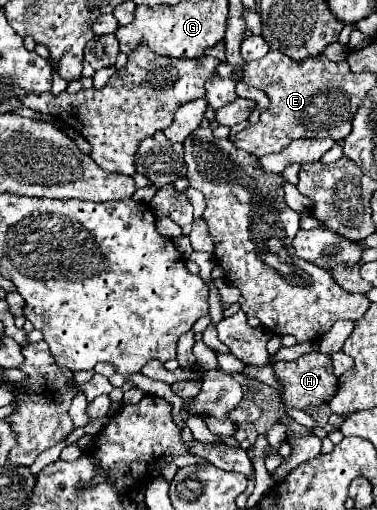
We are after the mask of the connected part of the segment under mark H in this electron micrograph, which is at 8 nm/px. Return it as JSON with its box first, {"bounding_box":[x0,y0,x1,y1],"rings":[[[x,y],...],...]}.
{"bounding_box":[274,353,338,409],"rings":[[[308,353],[298,357],[296,361],[278,361],[274,365],[276,377],[282,381],[284,389],[282,389],[282,397],[284,397],[284,407],[292,407],[292,409],[306,409],[306,405],[310,409],[328,403],[334,393],[338,391],[338,379],[332,373],[332,361],[328,355],[324,353]]]}

